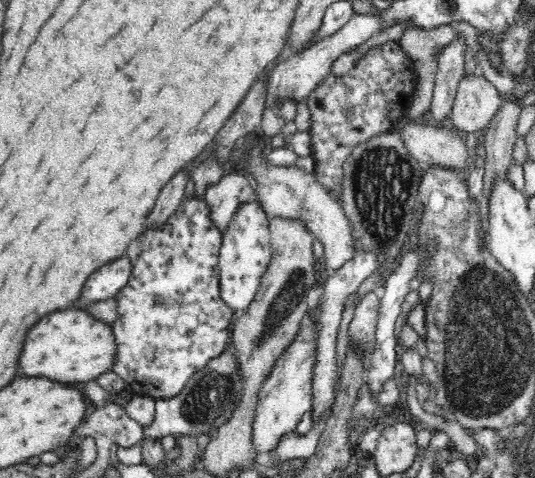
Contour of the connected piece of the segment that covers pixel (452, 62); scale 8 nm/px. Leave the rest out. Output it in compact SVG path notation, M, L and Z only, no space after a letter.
M457 35L437 55L437 74L430 108L438 124L450 125L446 116L451 113L458 84L463 78L466 49L466 40Z

